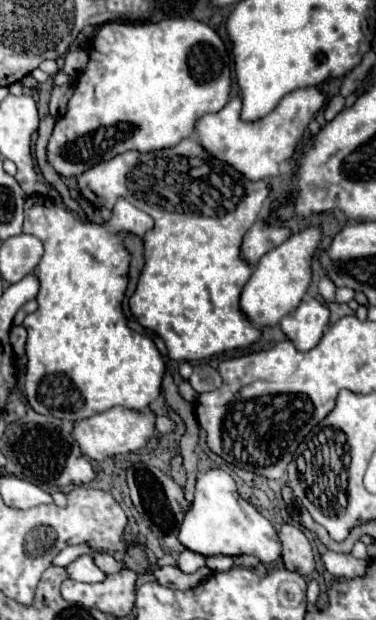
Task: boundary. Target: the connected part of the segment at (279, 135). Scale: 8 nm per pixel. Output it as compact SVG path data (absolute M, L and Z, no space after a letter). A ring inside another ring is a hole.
M318 86L296 88L294 92L286 94L280 104L264 118L254 122L244 122L240 118L242 100L236 96L232 98L220 112L204 114L198 124L198 140L212 156L228 162L238 172L242 172L250 180L262 180L278 176L278 168L282 162L290 160L296 154L296 146L308 128L310 120L318 114L318 110L328 102L328 96Z

